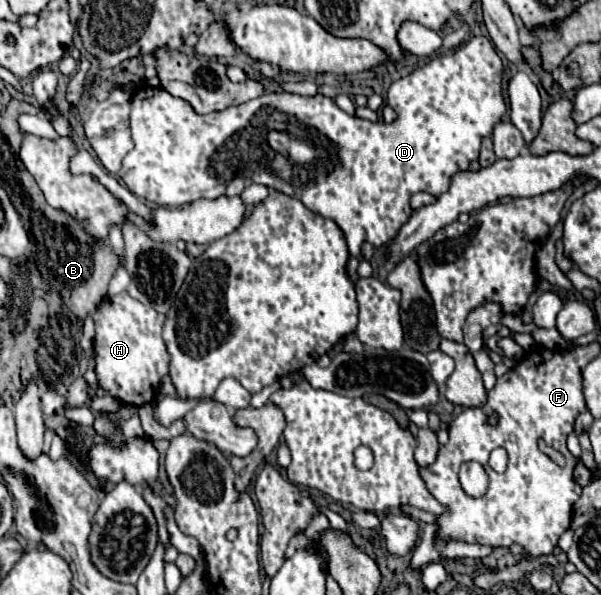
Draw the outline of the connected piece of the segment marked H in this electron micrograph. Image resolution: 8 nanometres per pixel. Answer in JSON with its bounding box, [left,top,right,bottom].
[93,292,169,406]

